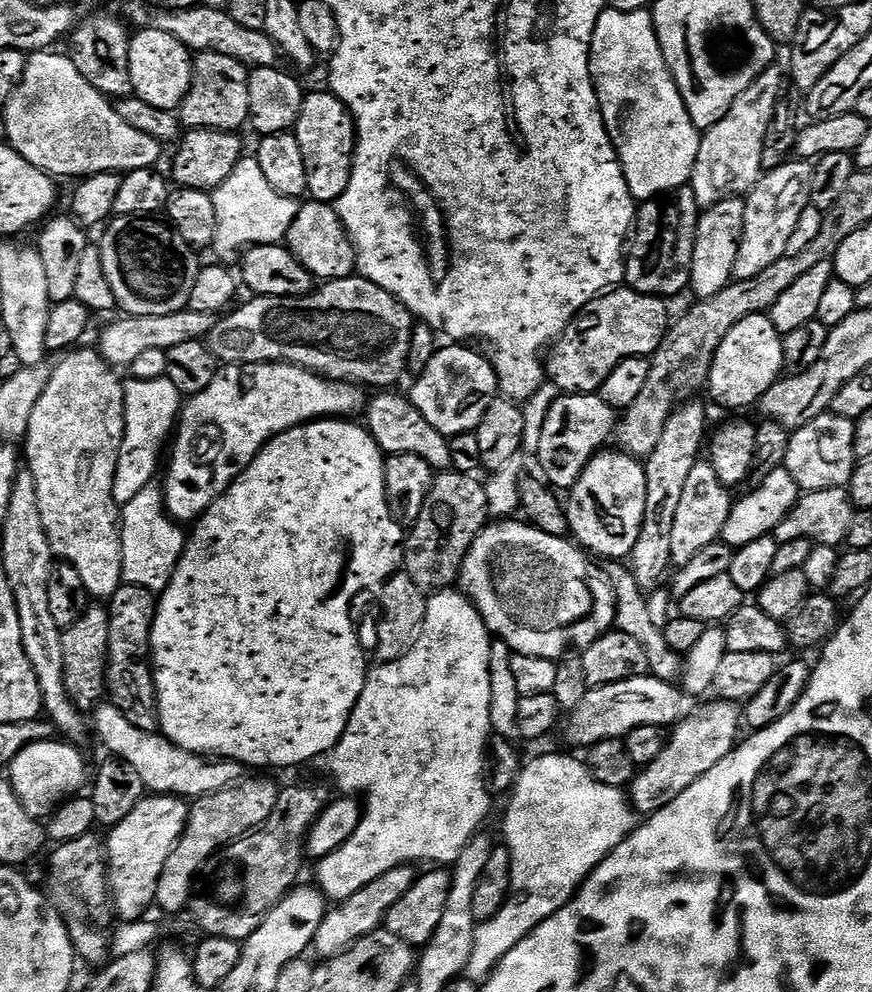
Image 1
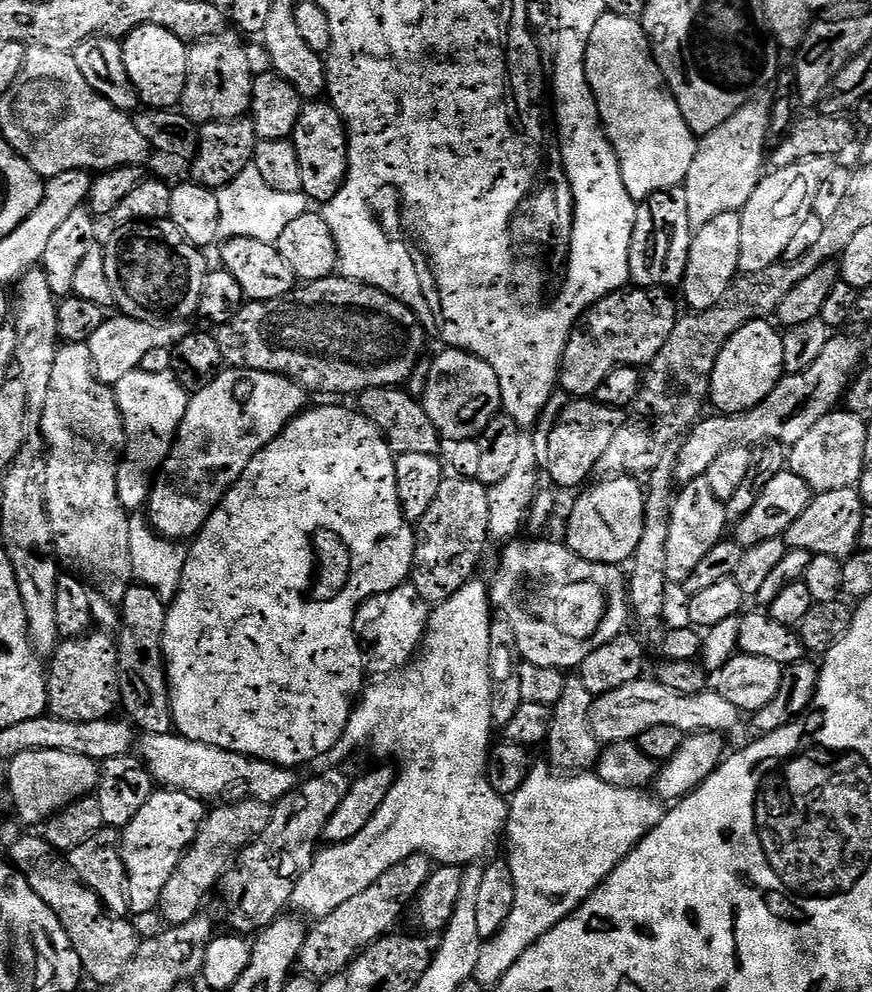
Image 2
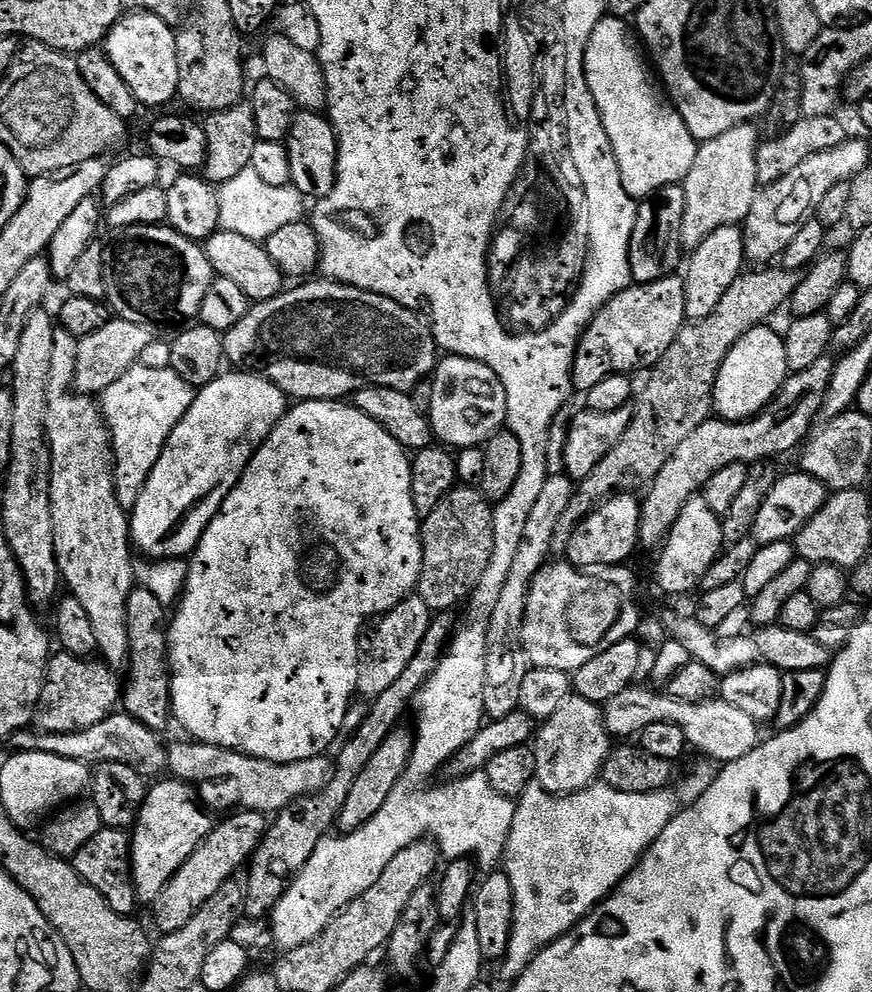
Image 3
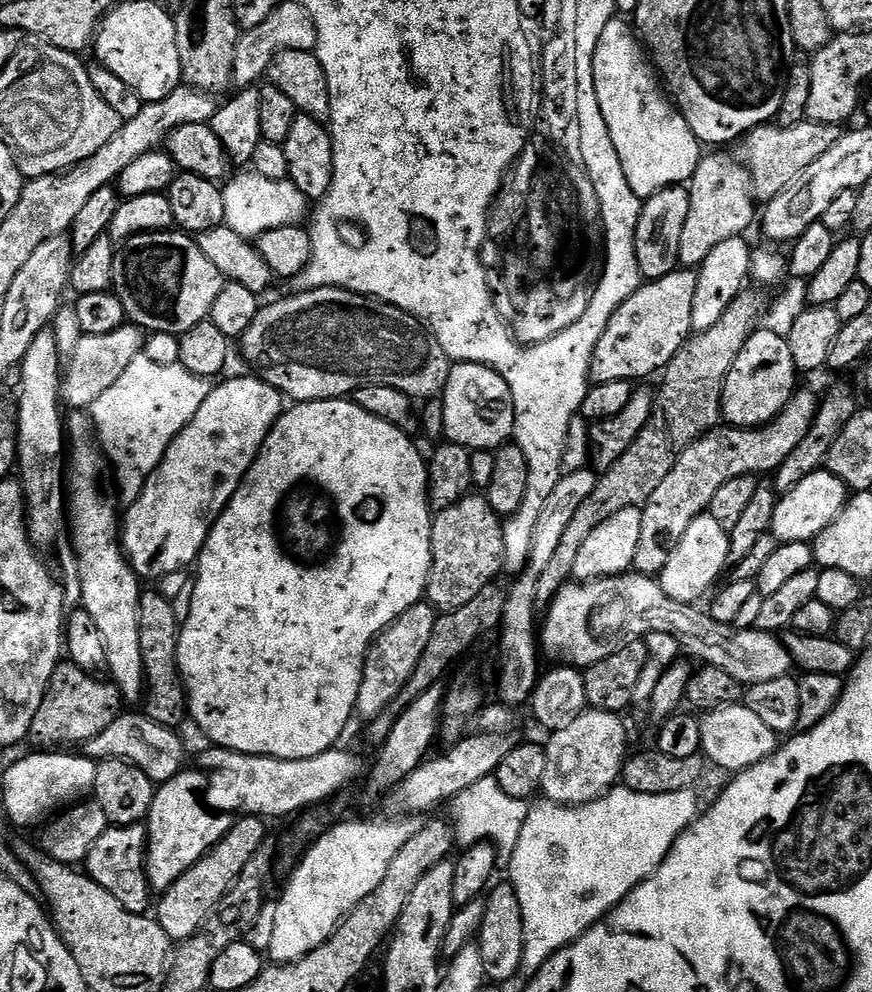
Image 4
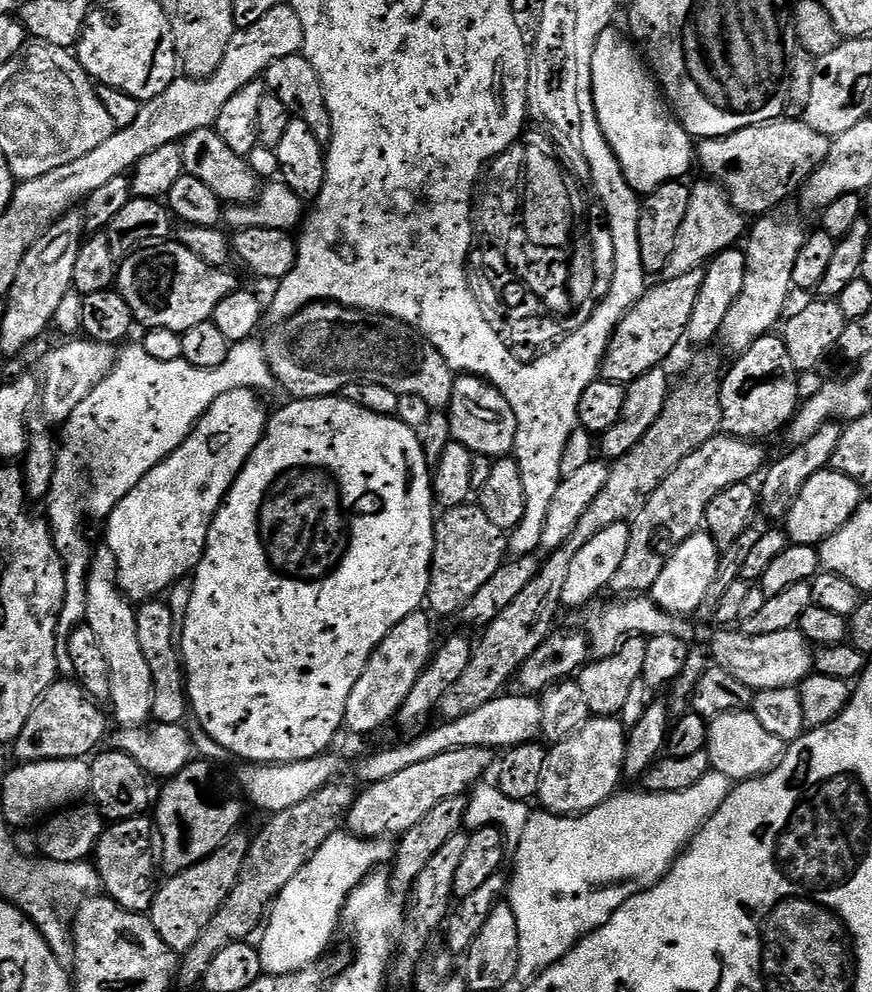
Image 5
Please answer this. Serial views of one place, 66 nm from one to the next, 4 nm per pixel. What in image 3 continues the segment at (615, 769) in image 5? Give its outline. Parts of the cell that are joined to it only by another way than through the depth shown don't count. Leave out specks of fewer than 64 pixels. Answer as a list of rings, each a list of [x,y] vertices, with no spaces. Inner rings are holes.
[[[574,694],[558,715],[543,721],[534,747],[538,758],[536,780],[539,787],[556,796],[568,796],[589,788],[601,779],[608,756],[613,752],[614,740],[605,723],[601,705]]]

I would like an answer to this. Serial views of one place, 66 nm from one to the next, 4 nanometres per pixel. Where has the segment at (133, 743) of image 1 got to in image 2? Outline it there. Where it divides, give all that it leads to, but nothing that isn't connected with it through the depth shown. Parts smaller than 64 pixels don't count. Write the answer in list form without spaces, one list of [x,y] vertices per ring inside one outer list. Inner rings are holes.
[[[179,734],[141,735],[138,740],[138,756],[143,761],[144,767],[147,768],[149,774],[152,775],[153,781],[161,789],[199,796],[205,802],[211,801],[211,796],[220,796],[223,792],[228,792],[231,788],[238,787],[239,784],[246,784],[254,790],[253,795],[262,803],[274,806],[279,800],[286,798],[286,794],[293,792],[298,783],[298,777],[292,773],[295,771],[291,767],[283,764],[271,764],[268,760],[259,760],[253,756],[243,756],[218,746],[187,740],[185,736]]]

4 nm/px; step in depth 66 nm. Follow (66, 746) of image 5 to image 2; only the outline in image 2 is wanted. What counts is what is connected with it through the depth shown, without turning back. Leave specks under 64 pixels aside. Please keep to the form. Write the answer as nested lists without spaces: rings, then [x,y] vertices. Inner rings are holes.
[[[96,630],[74,640],[61,639],[50,657],[48,712],[66,722],[98,722],[120,708],[120,667],[116,641],[107,631]]]

